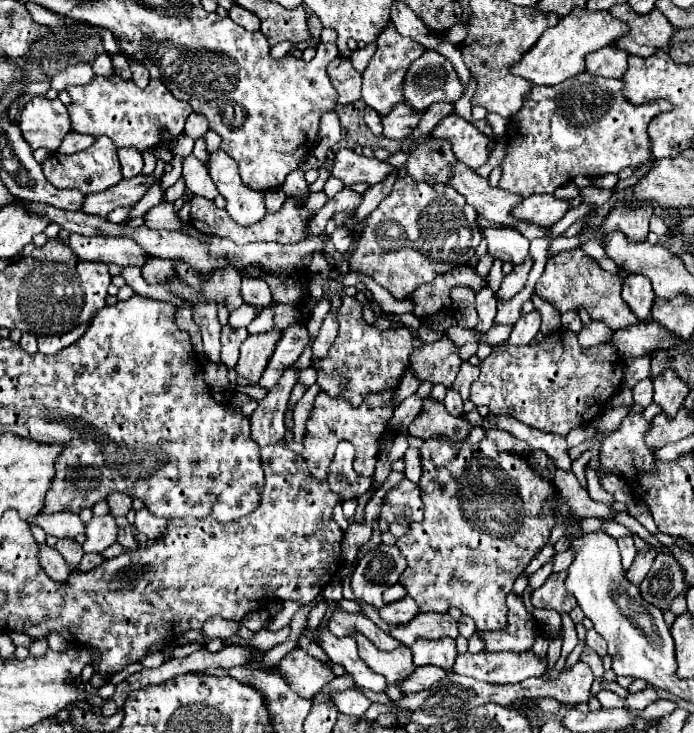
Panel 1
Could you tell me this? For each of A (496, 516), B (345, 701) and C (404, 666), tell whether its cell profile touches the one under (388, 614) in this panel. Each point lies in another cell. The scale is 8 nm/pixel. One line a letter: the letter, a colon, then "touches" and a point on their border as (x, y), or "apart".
A: touches (415, 601)
B: apart
C: apart

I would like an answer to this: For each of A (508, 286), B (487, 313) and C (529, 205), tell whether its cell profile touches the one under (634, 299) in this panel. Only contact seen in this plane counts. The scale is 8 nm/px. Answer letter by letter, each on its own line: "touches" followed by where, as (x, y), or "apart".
A: apart
B: apart
C: apart

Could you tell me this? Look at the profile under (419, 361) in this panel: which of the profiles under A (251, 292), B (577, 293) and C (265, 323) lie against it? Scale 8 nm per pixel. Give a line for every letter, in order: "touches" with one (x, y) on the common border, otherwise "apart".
A: apart
B: apart
C: apart

